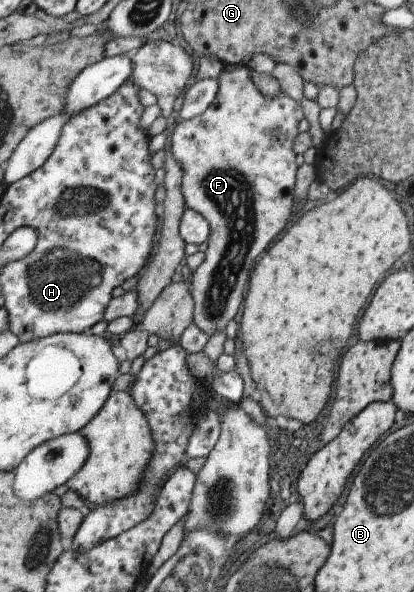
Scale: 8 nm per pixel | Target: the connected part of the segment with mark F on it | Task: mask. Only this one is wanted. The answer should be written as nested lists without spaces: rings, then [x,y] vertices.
[[[245,64],[223,68],[216,77],[218,91],[210,105],[196,117],[177,123],[170,135],[171,156],[181,171],[185,207],[202,214],[210,226],[204,259],[186,283],[193,299],[193,325],[208,337],[224,331],[228,321],[237,320],[249,272],[291,216],[297,169],[292,141],[298,133],[296,125],[303,119],[302,109],[298,101],[279,90],[276,97],[264,97],[249,78],[250,71]]]

